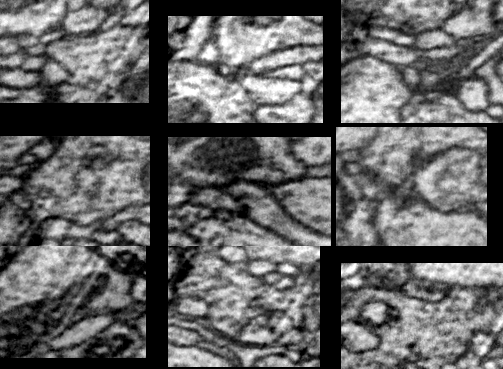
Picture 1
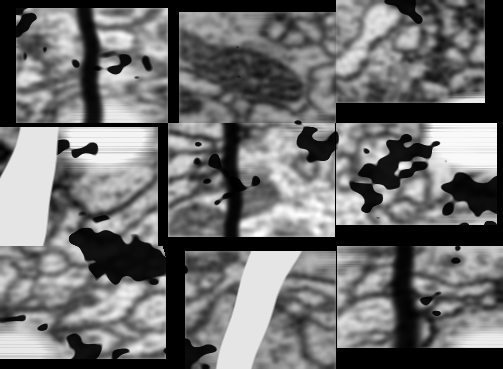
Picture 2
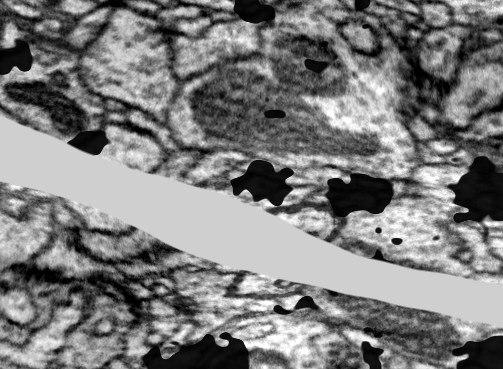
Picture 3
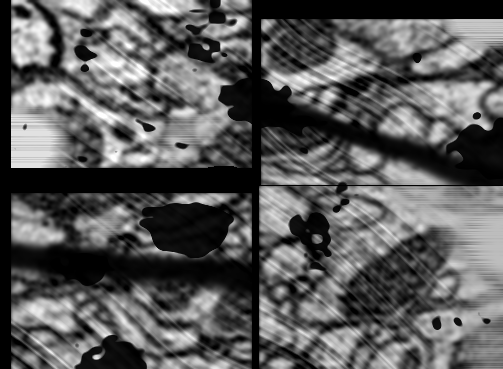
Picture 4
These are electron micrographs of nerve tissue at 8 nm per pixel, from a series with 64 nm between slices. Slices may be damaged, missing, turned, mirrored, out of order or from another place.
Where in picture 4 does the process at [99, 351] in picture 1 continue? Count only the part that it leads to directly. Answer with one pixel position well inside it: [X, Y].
[402, 368]

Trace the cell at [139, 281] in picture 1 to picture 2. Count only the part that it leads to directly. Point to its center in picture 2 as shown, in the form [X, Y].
[115, 40]

